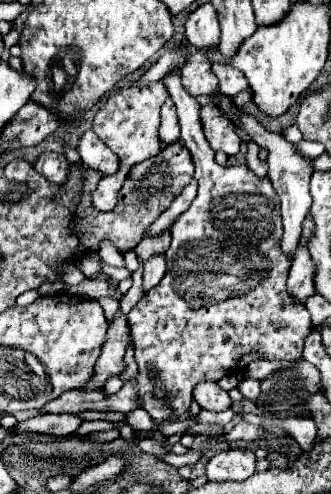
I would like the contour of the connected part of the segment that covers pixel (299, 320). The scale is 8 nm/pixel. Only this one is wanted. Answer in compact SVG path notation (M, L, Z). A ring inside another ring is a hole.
M180 69L164 81L164 85L170 91L170 97L176 105L178 121L182 127L182 143L192 153L192 161L196 165L194 177L198 179L198 195L192 201L190 209L184 211L172 225L172 243L166 251L166 275L164 279L150 289L140 303L128 313L130 333L134 339L134 351L138 361L138 377L136 383L126 383L120 393L106 397L102 391L82 393L82 391L68 391L62 397L54 399L52 403L46 403L46 413L80 413L80 411L120 411L130 413L136 409L138 403L142 403L142 409L150 413L154 421L166 421L170 417L182 417L190 403L192 403L192 389L200 381L220 381L224 375L232 375L236 371L244 371L254 359L264 359L264 353L268 355L268 361L296 361L302 357L304 339L312 333L310 313L304 307L304 303L296 301L286 291L286 279L290 261L284 257L284 251L280 249L280 237L282 237L282 217L280 217L280 199L276 197L276 191L272 189L272 183L268 177L258 179L246 165L238 167L220 167L214 161L214 155L210 153L210 145L202 133L200 125L200 105L198 101L182 87L180 83ZM238 303L240 311L248 311L250 319L238 317ZM242 323L266 323L270 329L238 329ZM146 363L156 363L158 379L170 393L170 405L162 403L152 397L154 381L148 377Z

